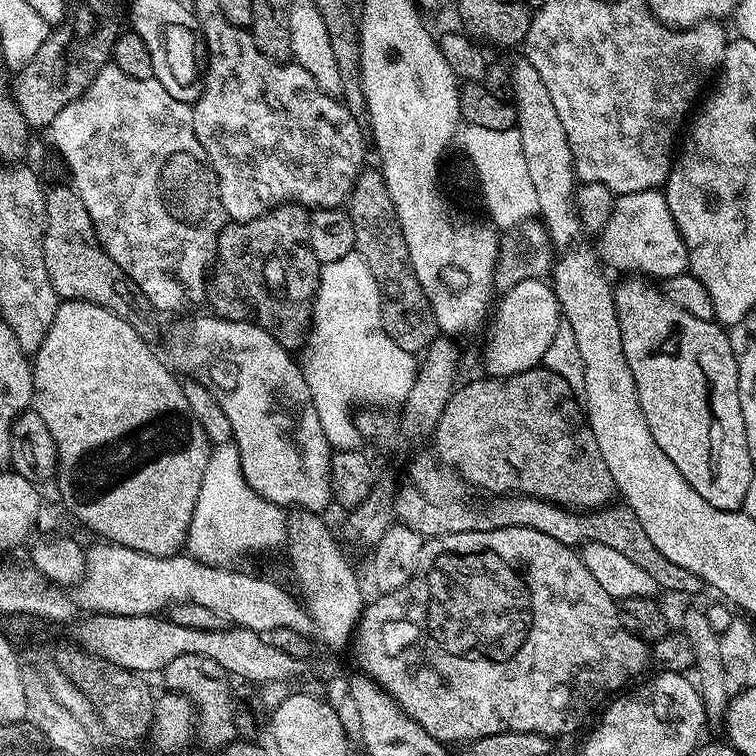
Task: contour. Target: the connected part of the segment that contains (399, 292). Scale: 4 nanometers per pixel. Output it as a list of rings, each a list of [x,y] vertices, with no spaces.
[[[361,171],[346,201],[346,211],[354,226],[355,251],[368,263],[370,274],[374,274],[376,279],[386,334],[390,334],[390,338],[398,342],[402,350],[420,354],[438,338],[436,319],[422,286],[418,286],[406,238],[402,238],[402,226],[396,217],[394,202],[390,202],[390,190],[386,190],[386,182],[379,171],[368,171]]]

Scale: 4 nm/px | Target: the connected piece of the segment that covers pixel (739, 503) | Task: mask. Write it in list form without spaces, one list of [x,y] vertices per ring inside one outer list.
[[[624,278],[620,285],[618,283],[615,285],[612,293],[616,303],[616,317],[622,330],[622,350],[626,354],[630,374],[634,374],[634,386],[638,386],[638,402],[642,406],[646,426],[650,426],[650,434],[654,434],[654,442],[658,442],[662,454],[666,454],[666,458],[670,458],[670,462],[674,462],[674,466],[678,466],[678,474],[682,474],[682,478],[686,478],[686,482],[690,482],[690,486],[694,486],[694,490],[698,490],[698,494],[702,494],[702,498],[706,498],[706,502],[710,502],[710,506],[723,512],[741,511],[744,507],[746,490],[750,490],[750,482],[754,479],[754,472],[752,472],[754,453],[748,448],[746,426],[738,398],[738,370],[740,366],[737,353],[735,351],[732,353],[732,344],[728,341],[727,334],[724,333],[727,331],[715,319],[703,320],[694,317],[692,313],[687,312],[681,306],[676,306],[670,297],[655,286],[657,287],[655,283],[644,278]]]

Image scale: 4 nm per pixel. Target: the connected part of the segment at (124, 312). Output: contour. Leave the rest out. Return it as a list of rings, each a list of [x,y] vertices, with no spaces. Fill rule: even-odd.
[[[71,186],[49,187],[44,197],[44,215],[46,274],[50,274],[57,297],[61,301],[89,300],[91,304],[117,312],[127,324],[138,330],[140,336],[152,338],[158,319],[152,303],[136,291],[127,274],[100,247],[90,214],[86,214],[86,206],[82,206],[82,198],[78,198],[76,189]]]

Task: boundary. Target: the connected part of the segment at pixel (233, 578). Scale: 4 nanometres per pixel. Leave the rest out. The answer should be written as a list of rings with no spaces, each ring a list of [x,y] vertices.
[[[96,542],[93,548],[87,549],[84,577],[75,585],[74,599],[81,609],[89,608],[89,613],[105,616],[151,616],[163,613],[174,604],[194,602],[198,606],[214,610],[237,628],[249,628],[261,634],[271,634],[279,628],[289,628],[298,630],[306,637],[313,635],[312,618],[308,609],[297,597],[295,600],[282,585],[275,584],[272,580],[259,580],[258,577],[244,572],[231,572],[230,569],[228,566],[205,564],[203,560],[198,560],[191,554],[155,556],[142,554],[121,544]]]

